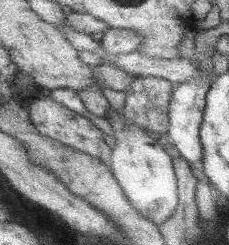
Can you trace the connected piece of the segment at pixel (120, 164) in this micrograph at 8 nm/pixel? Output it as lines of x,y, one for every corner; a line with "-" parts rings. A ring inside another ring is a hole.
124,108
111,111
110,123
115,130
117,144
114,148
113,170
124,190
145,217
159,225
167,223
180,209
180,177
176,170
174,155
162,137
124,117

